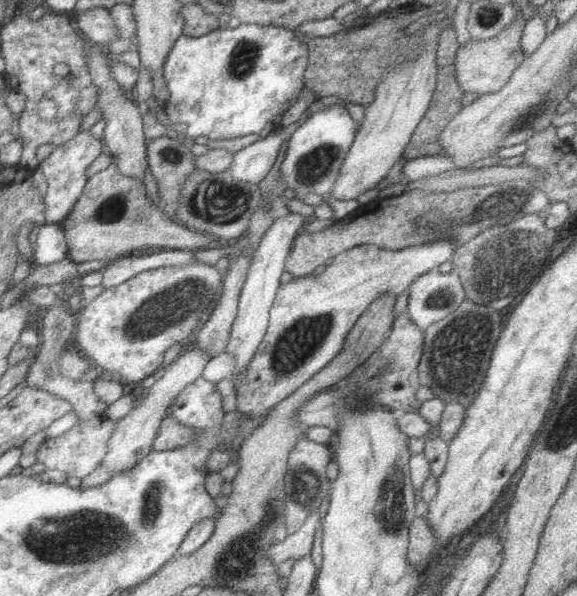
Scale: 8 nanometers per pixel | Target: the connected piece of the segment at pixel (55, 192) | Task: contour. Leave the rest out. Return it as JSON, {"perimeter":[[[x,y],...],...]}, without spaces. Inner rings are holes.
{"perimeter":[[[88,130],[88,132],[80,132],[68,144],[56,146],[54,154],[46,162],[38,164],[38,168],[42,170],[42,174],[46,176],[46,182],[48,182],[48,194],[44,198],[46,206],[48,206],[48,224],[62,224],[70,218],[70,214],[74,212],[76,204],[84,196],[84,190],[90,182],[90,178],[86,178],[86,172],[88,172],[90,164],[102,152],[104,152],[102,142],[96,140],[96,136],[92,136],[92,130]]]}

